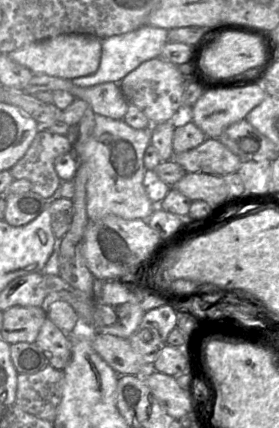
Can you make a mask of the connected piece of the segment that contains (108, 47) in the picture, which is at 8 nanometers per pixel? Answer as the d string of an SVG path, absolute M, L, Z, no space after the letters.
M144 25L130 32L102 39L102 54L97 71L92 75L74 78L72 82L79 87L92 87L106 82L120 83L141 63L159 57L168 42L167 34L167 29Z

